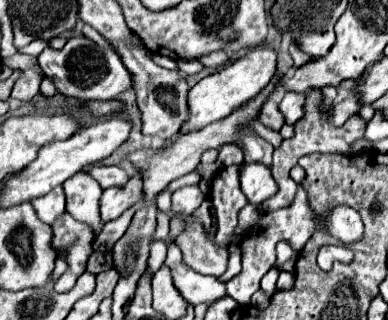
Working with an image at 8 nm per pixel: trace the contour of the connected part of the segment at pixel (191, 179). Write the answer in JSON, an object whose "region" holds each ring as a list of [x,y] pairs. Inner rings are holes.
{"region":[[[195,169],[190,174],[187,174],[186,176],[180,177],[174,181],[172,181],[167,187],[166,190],[169,190],[171,192],[174,192],[175,190],[184,187],[184,186],[190,186],[190,185],[198,185],[199,181],[201,179],[201,172]]]}

